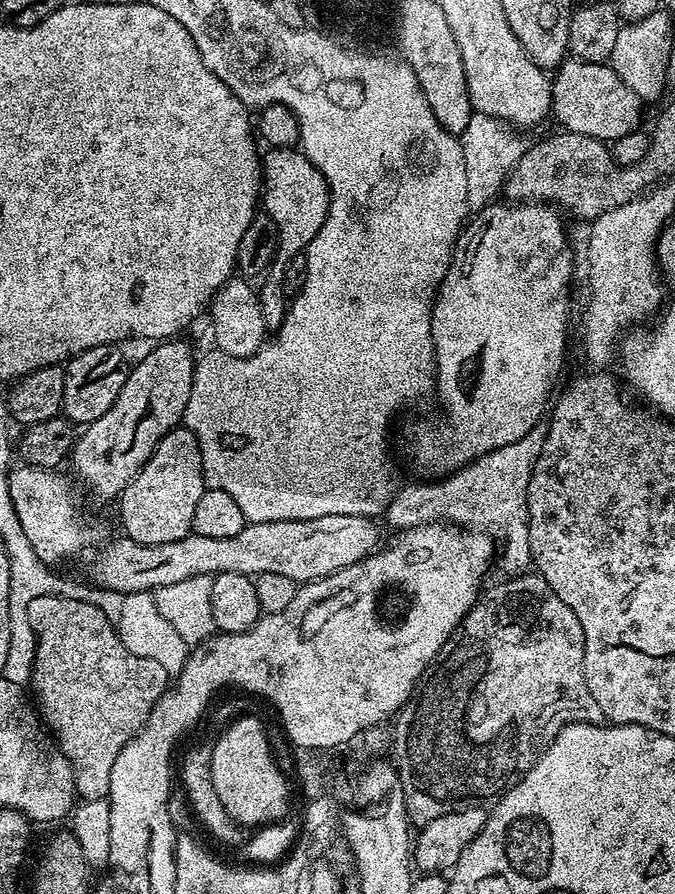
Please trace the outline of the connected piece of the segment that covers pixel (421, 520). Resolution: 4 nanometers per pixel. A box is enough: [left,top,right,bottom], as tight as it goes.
[382,432,540,577]

